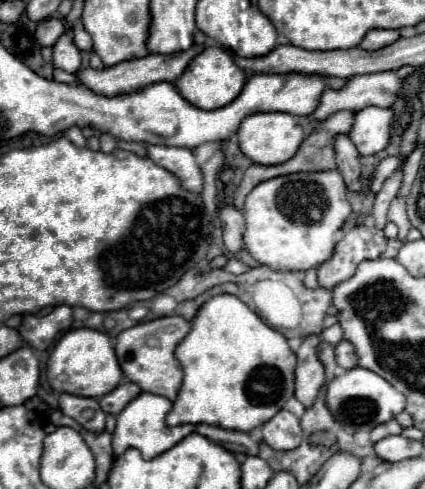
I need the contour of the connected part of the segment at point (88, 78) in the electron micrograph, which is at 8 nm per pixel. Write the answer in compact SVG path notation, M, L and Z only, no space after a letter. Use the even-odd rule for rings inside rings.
M192 45L188 51L178 51L178 53L170 53L170 55L152 55L150 53L146 57L124 61L124 63L118 63L114 67L102 69L102 71L96 71L96 69L90 69L90 67L88 69L80 69L76 75L78 75L78 81L82 85L90 87L92 91L108 95L108 97L114 97L114 95L120 95L120 93L130 93L130 91L142 89L142 87L146 87L150 83L158 83L158 81L174 83L182 75L182 71L186 69L186 65L196 55L200 55L204 49L206 49L206 45Z

